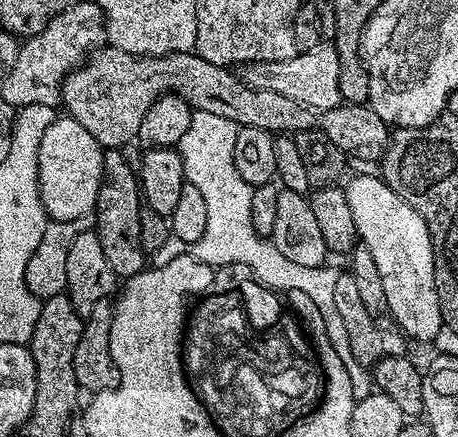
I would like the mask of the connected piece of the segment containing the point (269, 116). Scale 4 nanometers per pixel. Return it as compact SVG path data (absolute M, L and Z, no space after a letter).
M99 47L94 50L78 67L68 73L63 80L61 94L62 108L104 150L122 150L132 140L138 138L141 131L141 119L145 111L153 107L158 97L166 93L177 95L190 103L192 110L213 111L242 127L261 127L269 132L302 134L304 131L318 130L327 133L337 147L348 155L363 160L378 162L387 150L389 126L387 122L371 109L370 104L353 105L340 103L332 109L311 109L310 106L281 95L272 89L258 89L248 85L242 76L231 74L230 68L209 63L209 59L199 57L198 53L160 53L158 55L140 55L114 47Z

